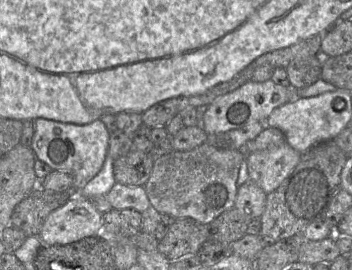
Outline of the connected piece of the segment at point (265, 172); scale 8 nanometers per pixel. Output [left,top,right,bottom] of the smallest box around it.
[248,142,301,194]

